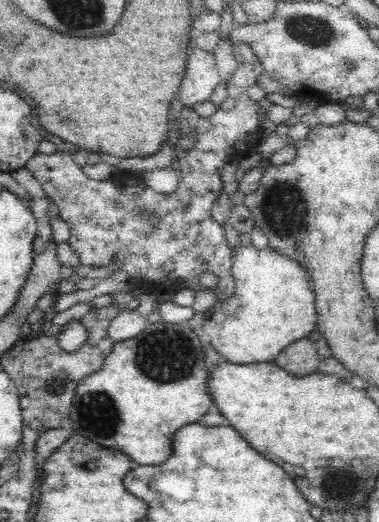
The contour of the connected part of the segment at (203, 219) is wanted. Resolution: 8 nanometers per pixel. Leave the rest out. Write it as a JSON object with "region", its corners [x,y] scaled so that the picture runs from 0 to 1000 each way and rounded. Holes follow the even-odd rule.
{"region":[[[628,79],[615,88],[615,102],[628,121],[623,138],[599,157],[599,188],[549,226],[522,226],[509,209],[485,205],[475,222],[475,264],[517,251],[517,270],[501,287],[472,287],[464,299],[475,307],[472,328],[478,333],[470,356],[449,372],[417,372],[391,354],[354,352],[354,341],[327,345],[301,345],[296,341],[280,349],[261,349],[232,341],[219,322],[201,316],[179,289],[153,287],[137,295],[98,291],[66,314],[69,326],[84,330],[106,349],[119,370],[156,398],[156,416],[182,433],[185,456],[179,466],[195,475],[208,490],[216,510],[274,510],[296,502],[314,500],[317,517],[338,523],[354,534],[359,548],[396,550],[409,559],[451,559],[472,552],[470,544],[491,540],[493,548],[515,561],[533,548],[520,538],[520,529],[541,519],[557,519],[578,533],[570,552],[559,554],[578,569],[578,577],[607,571],[620,556],[620,540],[609,523],[612,513],[612,477],[602,471],[596,450],[591,450],[588,431],[573,425],[559,414],[559,395],[570,381],[588,368],[586,318],[599,310],[612,291],[633,284],[649,291],[660,280],[681,274],[697,264],[694,245],[686,230],[704,226],[704,209],[683,203],[681,193],[665,192],[654,182],[654,169],[675,161],[681,146],[697,142],[697,128],[686,113],[665,98],[665,90],[649,80]],[[383,406],[422,412],[422,421],[412,433],[398,433],[398,425],[383,418]]]}

